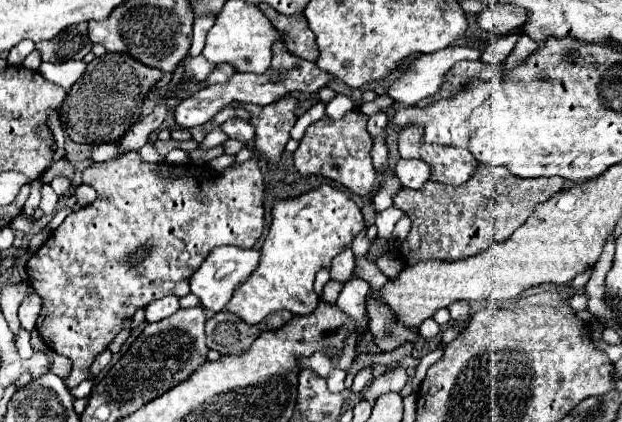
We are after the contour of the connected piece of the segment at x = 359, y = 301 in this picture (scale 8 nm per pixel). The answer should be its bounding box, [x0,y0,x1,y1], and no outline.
[337,278,369,324]

